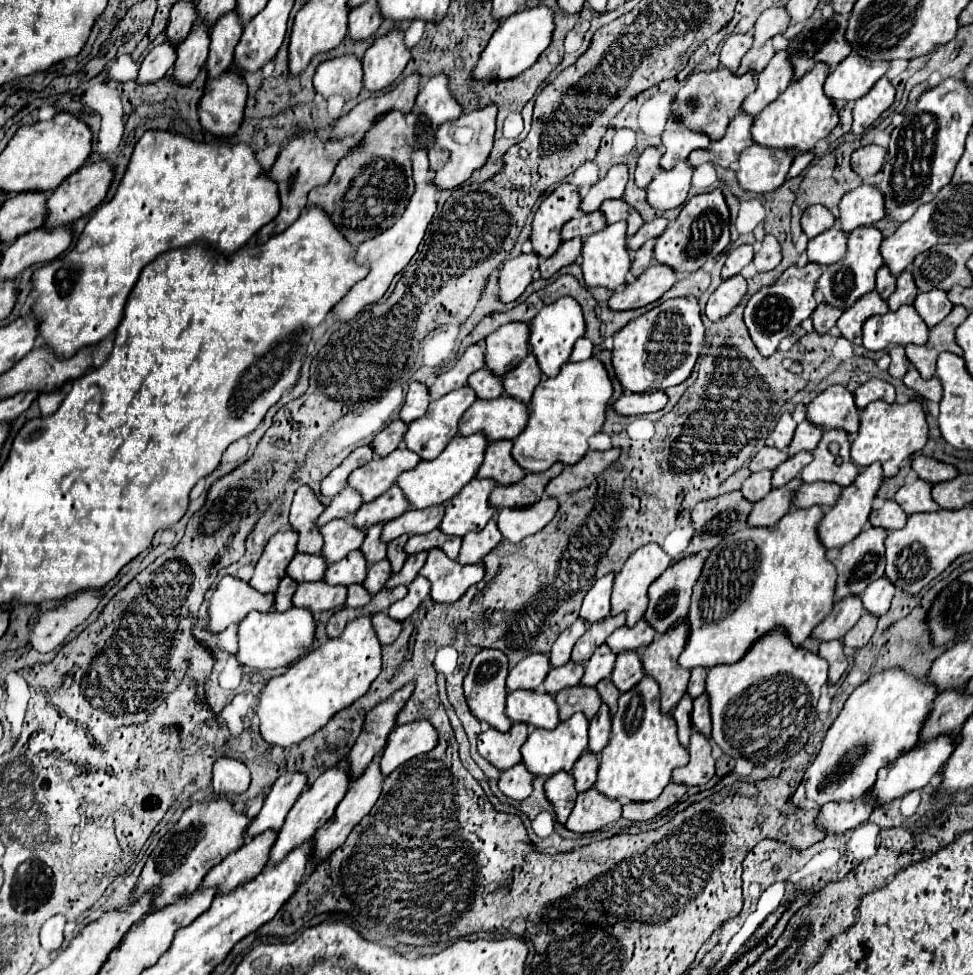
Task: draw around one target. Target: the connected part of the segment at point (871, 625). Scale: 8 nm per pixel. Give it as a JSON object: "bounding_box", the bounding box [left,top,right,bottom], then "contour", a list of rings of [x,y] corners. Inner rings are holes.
{"bounding_box":[843,613,877,649],"contour":[[[863,613],[859,617],[859,621],[855,623],[855,627],[843,637],[843,647],[845,649],[859,649],[863,645],[869,643],[873,631],[877,627],[877,619],[875,615],[869,615],[869,613]]]}

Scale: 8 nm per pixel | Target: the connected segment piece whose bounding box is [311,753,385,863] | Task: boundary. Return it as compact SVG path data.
M381 753L369 763L367 771L363 771L363 775L359 779L355 779L355 781L349 783L349 791L343 797L343 801L337 805L333 817L323 827L319 827L319 831L315 833L315 853L313 853L311 861L317 861L317 863L325 861L331 855L331 851L335 851L339 845L345 843L345 839L351 833L351 829L371 811L373 803L379 799L379 795L383 791L383 779L385 779L381 775L381 771L379 771L379 759L381 759Z

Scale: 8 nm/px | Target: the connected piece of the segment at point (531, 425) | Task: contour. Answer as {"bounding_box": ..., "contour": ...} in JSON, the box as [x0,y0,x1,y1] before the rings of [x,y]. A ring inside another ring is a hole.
{"bounding_box":[511,357,613,473],"contour":[[[591,357],[587,361],[581,361],[581,363],[565,363],[557,377],[551,377],[551,379],[543,377],[541,383],[535,387],[535,393],[531,397],[527,425],[521,431],[521,435],[513,441],[513,449],[511,449],[513,459],[527,473],[547,471],[557,461],[563,463],[563,465],[575,465],[587,453],[589,437],[593,437],[595,433],[601,431],[603,421],[605,421],[607,401],[611,399],[611,395],[613,395],[611,379],[607,377],[607,371],[605,371],[603,363],[599,359],[595,359],[595,357]]]}

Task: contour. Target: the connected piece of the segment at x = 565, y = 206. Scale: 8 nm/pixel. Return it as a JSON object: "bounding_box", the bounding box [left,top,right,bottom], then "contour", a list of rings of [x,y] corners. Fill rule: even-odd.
{"bounding_box":[529,185,581,259],"contour":[[[559,185],[551,195],[543,199],[531,223],[533,229],[529,239],[533,243],[533,253],[547,259],[557,251],[561,245],[559,231],[569,219],[581,213],[579,203],[581,199],[575,185]]]}

